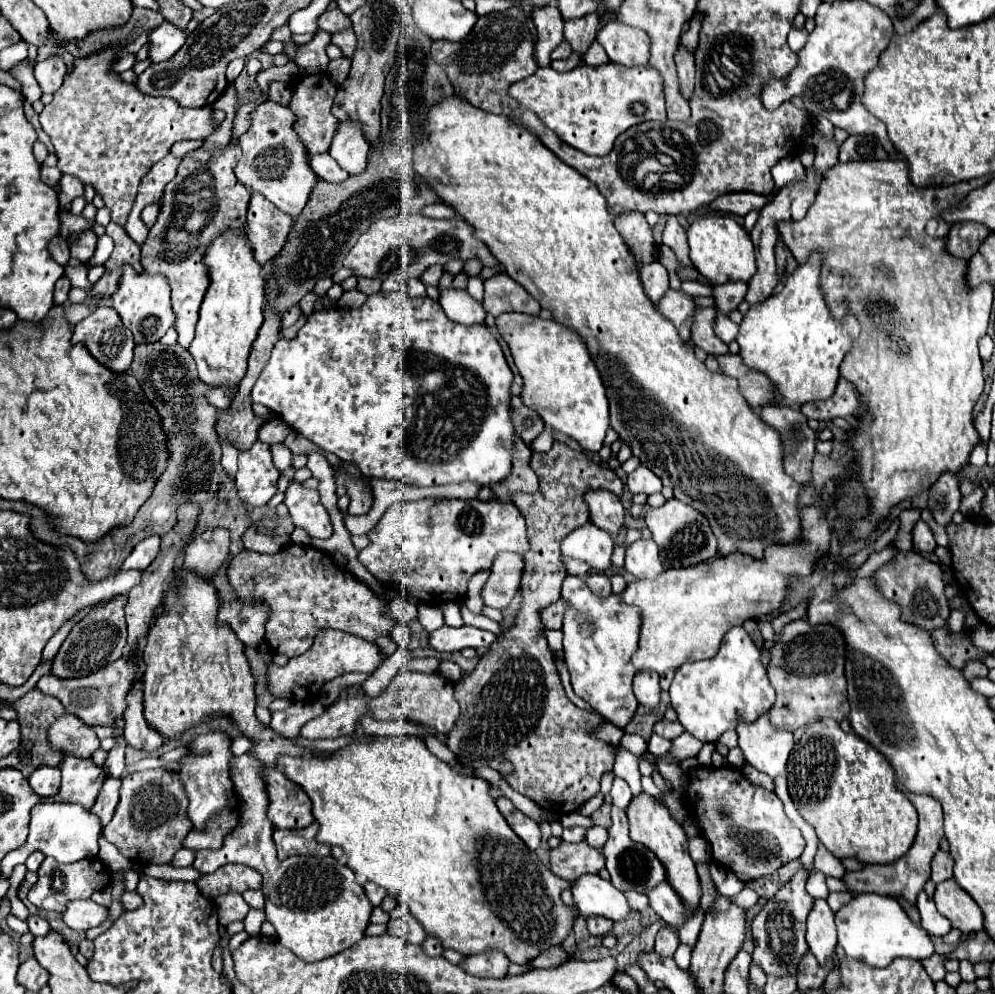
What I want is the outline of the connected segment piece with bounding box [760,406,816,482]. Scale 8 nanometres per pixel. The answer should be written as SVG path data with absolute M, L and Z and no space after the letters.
M764 406L760 418L780 430L786 472L796 482L808 482L812 478L810 468L816 446L816 432L808 426L808 418L800 410L788 406Z

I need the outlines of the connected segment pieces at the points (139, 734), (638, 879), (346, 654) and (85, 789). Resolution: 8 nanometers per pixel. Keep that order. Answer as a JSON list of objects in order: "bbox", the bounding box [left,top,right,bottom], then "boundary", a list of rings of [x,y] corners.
[{"bbox":[124,680,162,750],"boundary":[[[136,680],[128,692],[126,698],[126,726],[124,726],[124,738],[134,748],[146,748],[154,750],[162,746],[162,736],[148,726],[144,718],[144,694],[142,694],[142,682]]]},{"bbox":[602,806,668,894],"boundary":[[[612,806],[612,826],[610,826],[610,838],[604,844],[602,852],[606,854],[606,870],[610,872],[610,880],[612,884],[622,890],[634,890],[640,894],[646,894],[648,890],[652,890],[654,886],[658,886],[660,882],[664,882],[668,878],[668,870],[664,864],[660,864],[660,860],[656,858],[656,854],[652,854],[652,850],[648,850],[644,844],[632,842],[632,838],[628,836],[628,818],[626,818],[626,810],[620,810],[616,806]]]},{"bbox":[268,628,386,700],"boundary":[[[324,628],[324,630],[318,630],[318,634],[314,638],[314,644],[310,646],[308,652],[304,652],[302,656],[292,658],[286,666],[270,666],[270,670],[268,670],[268,686],[278,698],[306,700],[310,690],[314,690],[314,688],[318,690],[324,682],[328,682],[328,680],[332,680],[336,676],[342,676],[346,672],[370,674],[384,660],[386,660],[386,656],[382,654],[382,650],[374,642],[356,638],[356,636],[346,634],[342,630]]]},{"bbox":[50,754,108,810],"boundary":[[[64,754],[60,770],[62,770],[62,788],[50,800],[76,802],[90,810],[108,776],[106,770],[94,764],[92,758],[76,758],[74,754]]]}]

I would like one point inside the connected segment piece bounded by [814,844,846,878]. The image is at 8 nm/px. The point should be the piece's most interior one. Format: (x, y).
(824, 862)

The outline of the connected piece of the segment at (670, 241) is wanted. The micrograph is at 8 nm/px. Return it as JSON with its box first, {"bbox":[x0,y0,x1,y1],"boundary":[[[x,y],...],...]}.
{"bbox":[664,216,692,266],"boundary":[[[666,216],[668,220],[666,220],[666,228],[664,228],[664,244],[666,246],[670,246],[674,252],[676,252],[676,256],[678,256],[678,260],[684,264],[684,266],[692,266],[690,264],[690,258],[688,258],[688,242],[686,242],[686,232],[684,232],[684,228],[680,226],[680,222],[678,222],[678,218],[676,216]]]}

